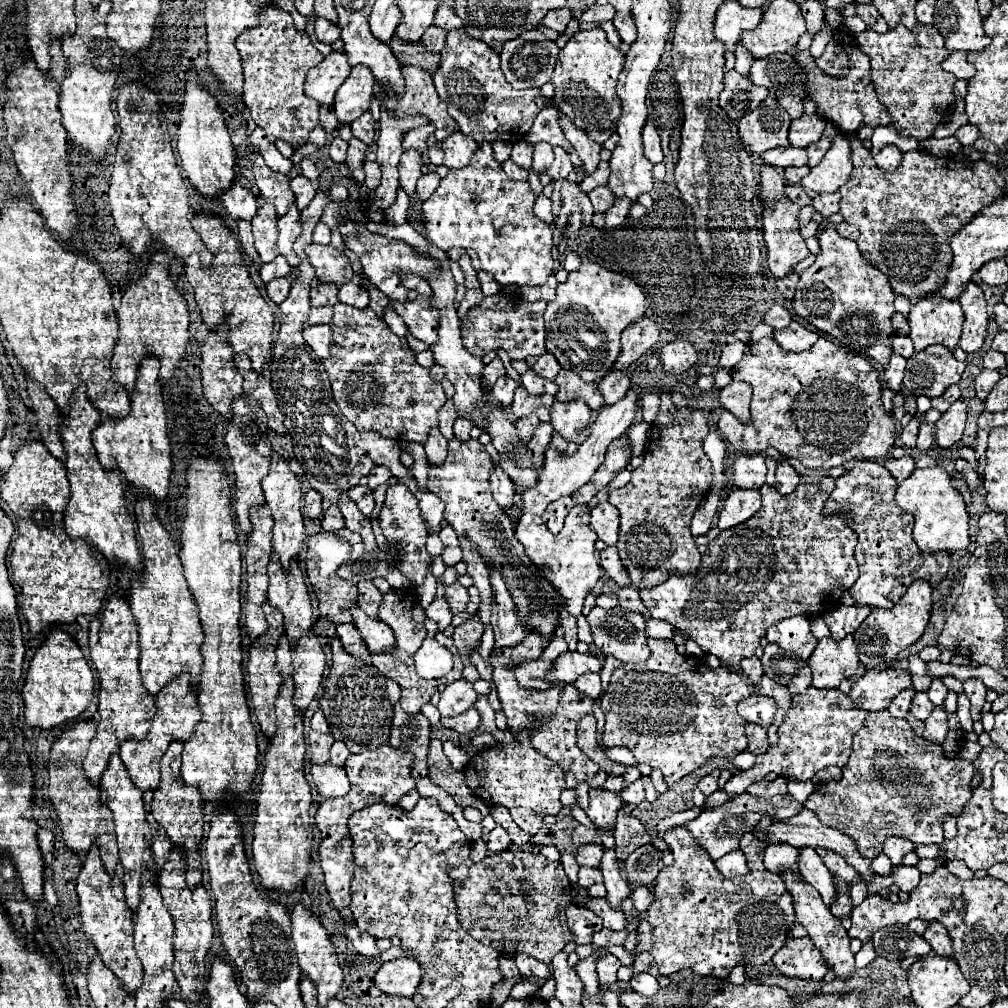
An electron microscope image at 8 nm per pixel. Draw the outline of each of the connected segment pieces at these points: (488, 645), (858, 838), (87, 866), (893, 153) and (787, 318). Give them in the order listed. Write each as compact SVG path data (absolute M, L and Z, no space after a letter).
M487 624L484 627L484 632L481 637L479 654L484 660L488 660L490 658L490 654L494 649L494 633L492 630L491 624Z
M886 710L868 712L866 724L862 732L858 732L860 736L854 738L852 754L842 766L842 778L818 784L816 792L804 802L806 808L816 812L822 824L848 834L864 857L876 858L882 852L884 840L890 836L902 836L914 844L942 844L944 820L948 816L958 816L972 796L970 780L974 776L974 764L968 760L946 758L940 744L932 744L910 730L912 726L906 720L892 718Z
M92 850L86 854L80 876L76 880L76 890L78 890L78 898L80 898L80 914L82 914L82 924L84 924L86 936L98 948L104 964L124 982L124 990L134 994L142 980L142 964L134 952L134 944L132 944L134 920L132 920L132 910L126 906L126 900L124 900L123 871L123 866L119 861L117 874L110 876L100 860L100 854Z
M886 146L882 148L876 156L874 156L876 164L886 170L886 172L894 172L898 166L900 166L900 160L902 160L902 152L896 148L896 146Z
M774 304L774 306L766 312L764 320L766 320L766 324L770 324L772 328L780 330L780 328L786 328L786 326L792 322L792 316L790 316L790 312L788 312L784 306Z

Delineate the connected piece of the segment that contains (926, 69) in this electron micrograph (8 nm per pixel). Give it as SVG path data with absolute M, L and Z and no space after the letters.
M916 24L912 30L896 26L884 34L864 30L854 38L854 42L870 58L876 94L892 114L892 124L900 136L914 136L920 142L930 138L936 126L948 116L948 108L956 100L952 94L956 76L944 72L940 66L950 54L944 48L944 38L940 32L922 24Z

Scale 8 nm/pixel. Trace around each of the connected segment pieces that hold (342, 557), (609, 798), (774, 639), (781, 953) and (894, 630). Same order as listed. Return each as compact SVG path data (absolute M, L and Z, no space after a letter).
M318 532L314 536L310 536L308 540L308 554L306 554L306 574L308 580L318 596L318 610L320 616L324 616L326 620L332 620L334 624L342 624L342 622L352 622L352 614L350 614L350 604L358 598L358 588L354 582L350 580L342 580L336 570L340 568L340 564L348 562L350 556L348 542L340 540L336 534L330 532Z
M586 782L576 786L576 792L578 792L578 804L588 814L592 824L602 830L612 830L616 824L616 812L622 808L620 796L608 790L592 788Z
M792 616L772 624L768 628L768 642L778 644L788 652L796 652L802 660L808 660L818 644L810 632L808 616Z
M808 936L788 938L788 944L778 950L772 962L784 976L790 978L822 980L828 972L828 966L824 964L818 948L812 944L812 940L808 940Z
M914 580L914 584L908 588L908 592L902 596L902 600L892 610L874 608L870 616L854 632L854 642L858 646L860 662L866 668L890 664L898 652L914 644L924 634L926 624L930 620L930 612L932 612L932 588L924 580Z

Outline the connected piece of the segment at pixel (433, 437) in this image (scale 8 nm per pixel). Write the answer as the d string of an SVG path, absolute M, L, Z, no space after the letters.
M432 428L432 432L428 432L428 440L424 444L428 462L430 464L442 464L446 454L448 454L446 446L448 446L448 440L442 436L442 432L438 428Z

